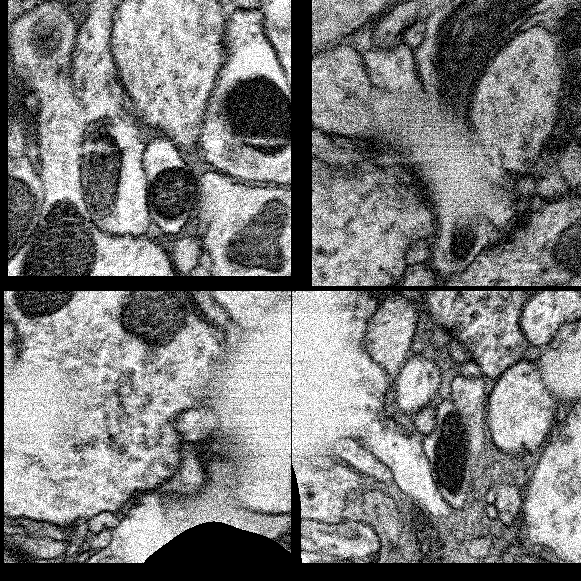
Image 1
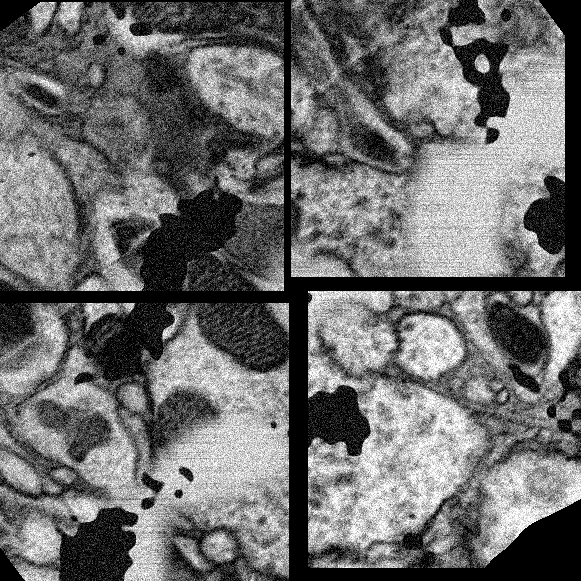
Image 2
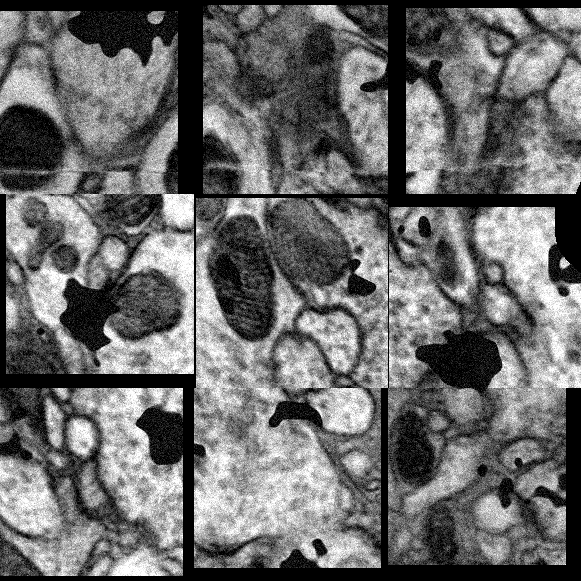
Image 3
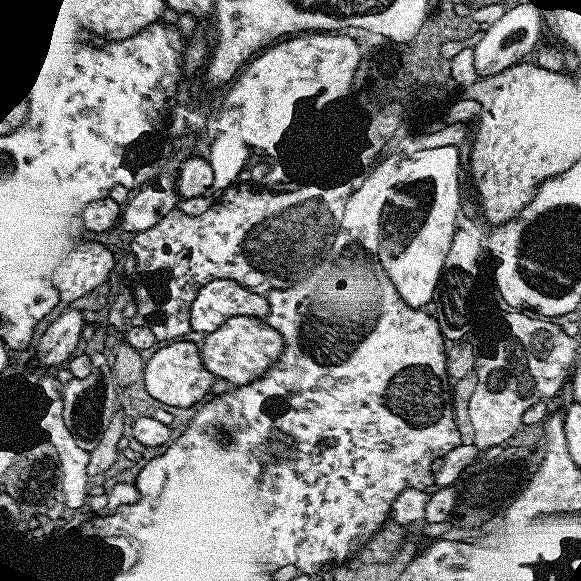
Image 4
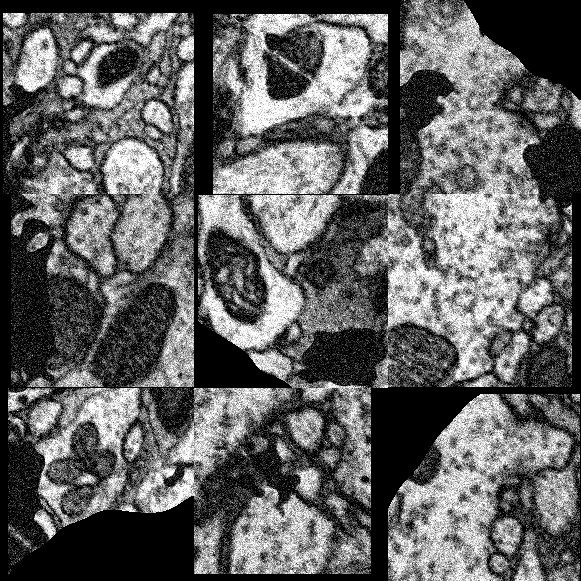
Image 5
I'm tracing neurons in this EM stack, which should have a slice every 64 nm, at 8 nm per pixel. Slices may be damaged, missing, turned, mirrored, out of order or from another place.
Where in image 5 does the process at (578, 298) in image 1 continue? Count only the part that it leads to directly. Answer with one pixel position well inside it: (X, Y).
(93, 219)

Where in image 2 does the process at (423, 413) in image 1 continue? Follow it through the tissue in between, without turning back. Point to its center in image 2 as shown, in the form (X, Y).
(521, 295)

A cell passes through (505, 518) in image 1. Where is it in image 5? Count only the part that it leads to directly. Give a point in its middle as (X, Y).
(157, 112)

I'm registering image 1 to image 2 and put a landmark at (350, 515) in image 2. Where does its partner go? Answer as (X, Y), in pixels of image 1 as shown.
(103, 477)

